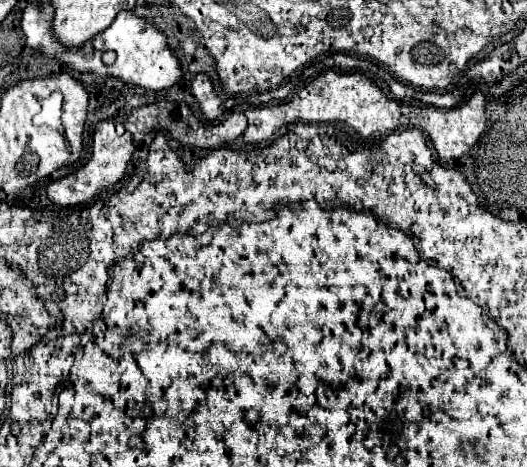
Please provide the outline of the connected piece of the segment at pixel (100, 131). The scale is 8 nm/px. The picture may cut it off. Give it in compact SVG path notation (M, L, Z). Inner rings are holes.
M151 105L139 107L139 109L131 111L125 121L127 121L125 123L125 133L117 131L114 118L99 121L95 125L93 133L93 157L79 171L73 172L63 177L63 179L57 179L55 183L51 183L47 187L47 195L49 195L49 199L53 203L63 205L63 207L87 203L89 199L93 199L99 193L103 193L101 189L111 189L123 177L123 173L127 169L127 163L129 163L135 147L139 145L139 141L143 141L145 129L153 129L155 127L155 109Z

